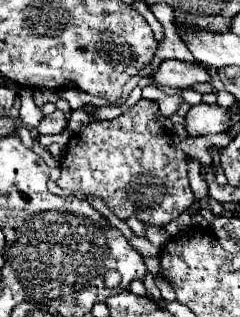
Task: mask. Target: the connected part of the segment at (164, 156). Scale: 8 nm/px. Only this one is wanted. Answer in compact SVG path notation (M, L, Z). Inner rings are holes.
M138 100L132 108L124 110L114 120L92 120L86 128L74 134L66 146L66 152L60 160L62 174L58 186L64 194L86 194L96 196L106 202L106 206L122 220L136 214L142 222L164 228L168 222L178 218L186 208L192 206L194 194L188 184L188 158L186 152L174 146L172 134L158 122L158 104L154 100Z

